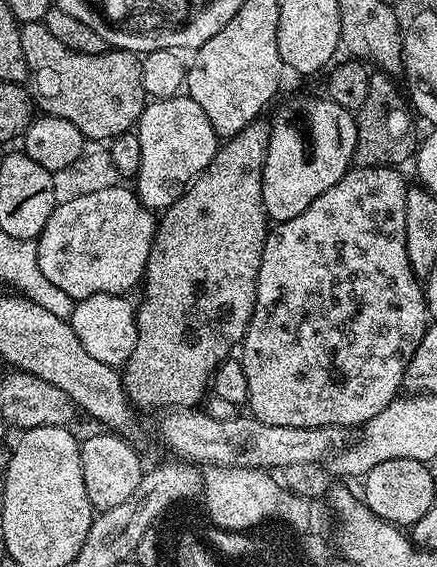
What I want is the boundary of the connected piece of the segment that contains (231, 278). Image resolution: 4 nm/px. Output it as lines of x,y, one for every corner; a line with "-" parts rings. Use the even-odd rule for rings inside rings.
265,120
252,122
247,128
243,128
234,138
224,139
217,147
214,160
179,196
174,203
163,210
160,215
157,230
153,234
153,243
149,259
145,265
145,299
135,306
137,317
138,340
134,351
123,365
123,383
128,399
134,407
139,406
165,406
163,408
197,408
206,401
211,390
213,374
226,358
234,353
235,348
240,347
245,340
245,333
249,327
249,321
255,308
255,296
257,295
257,277
259,276
259,264
265,247
267,233
267,215
265,213
265,201
263,200
263,168
267,156
267,144
269,143
270,123

